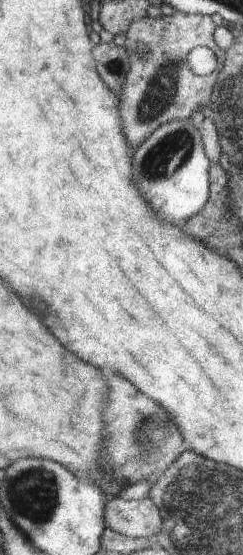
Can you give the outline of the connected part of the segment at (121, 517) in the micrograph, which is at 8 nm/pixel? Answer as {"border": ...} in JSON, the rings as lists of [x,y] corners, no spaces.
{"border":[[[114,495],[105,509],[105,521],[115,532],[126,537],[156,537],[163,528],[162,513],[150,499],[124,500]]]}

